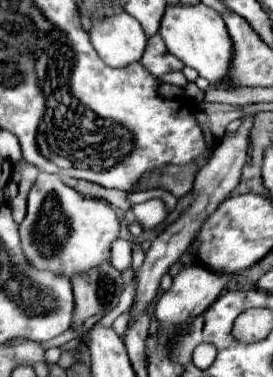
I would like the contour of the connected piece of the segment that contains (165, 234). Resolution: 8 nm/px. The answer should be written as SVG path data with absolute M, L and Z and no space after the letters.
M246 117L246 121L242 123L240 131L230 135L228 139L222 141L222 145L218 145L210 157L210 161L198 171L196 181L194 181L194 189L192 189L192 197L194 201L180 213L180 217L168 225L154 241L152 247L146 253L146 259L138 271L138 289L136 289L136 301L134 301L134 311L132 315L136 315L138 311L146 311L148 303L154 299L156 289L160 287L160 279L162 275L172 267L172 263L176 263L180 259L180 255L188 249L188 245L192 243L192 239L196 237L196 233L200 231L202 223L206 221L206 217L210 217L216 207L236 189L240 175L242 175L242 167L246 163L248 157L248 135L252 129L252 117Z

